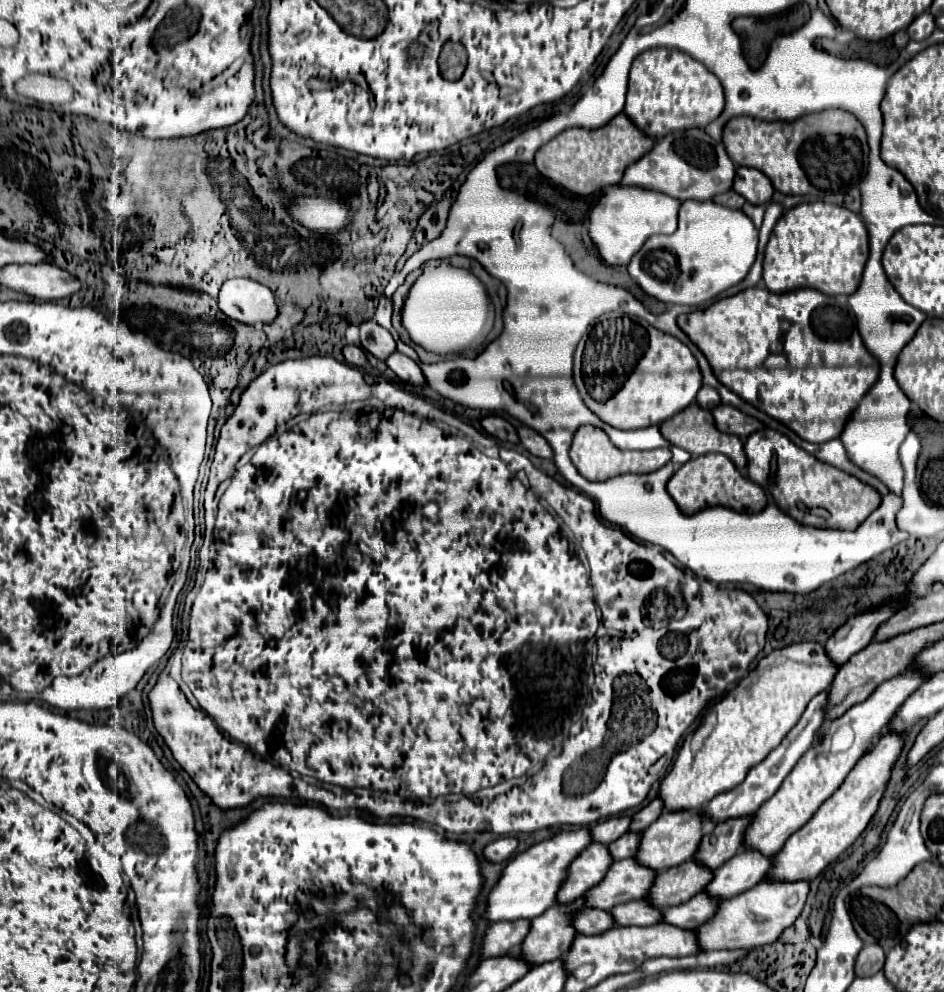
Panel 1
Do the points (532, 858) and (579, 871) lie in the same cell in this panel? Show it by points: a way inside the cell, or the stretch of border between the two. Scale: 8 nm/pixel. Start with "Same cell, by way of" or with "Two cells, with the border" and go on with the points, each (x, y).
Two cells, with the border (559, 894), (560, 886), (563, 886), (567, 879), (568, 866), (571, 866), (572, 860), (580, 852), (583, 852), (588, 845)

